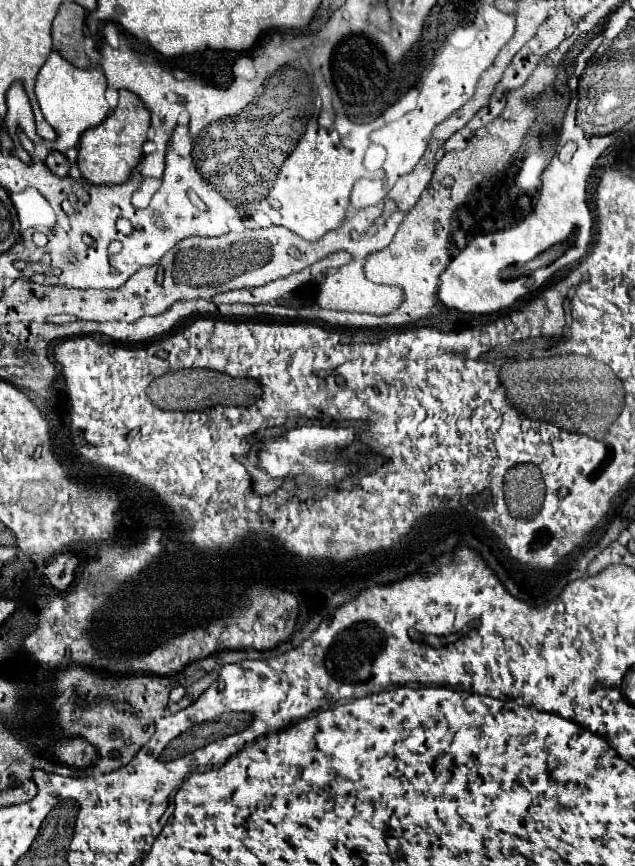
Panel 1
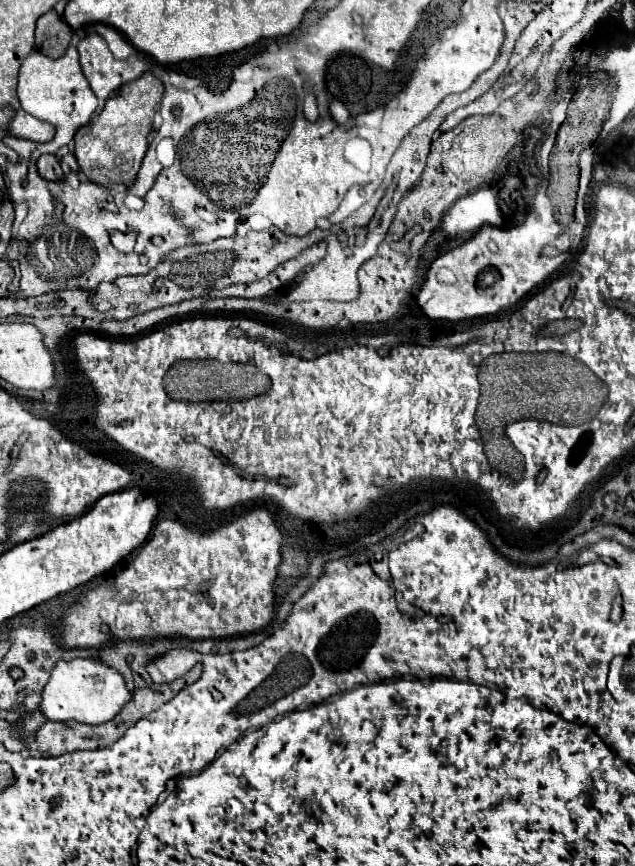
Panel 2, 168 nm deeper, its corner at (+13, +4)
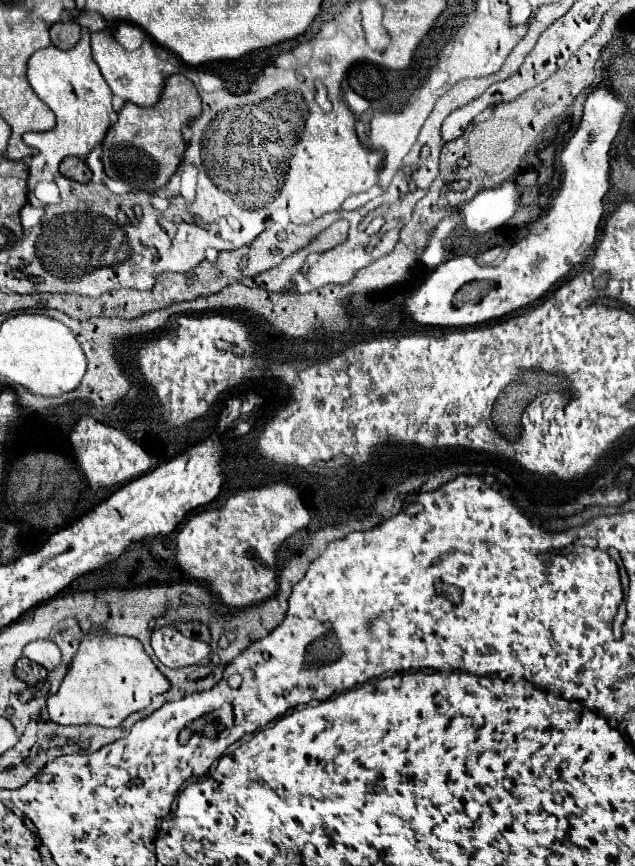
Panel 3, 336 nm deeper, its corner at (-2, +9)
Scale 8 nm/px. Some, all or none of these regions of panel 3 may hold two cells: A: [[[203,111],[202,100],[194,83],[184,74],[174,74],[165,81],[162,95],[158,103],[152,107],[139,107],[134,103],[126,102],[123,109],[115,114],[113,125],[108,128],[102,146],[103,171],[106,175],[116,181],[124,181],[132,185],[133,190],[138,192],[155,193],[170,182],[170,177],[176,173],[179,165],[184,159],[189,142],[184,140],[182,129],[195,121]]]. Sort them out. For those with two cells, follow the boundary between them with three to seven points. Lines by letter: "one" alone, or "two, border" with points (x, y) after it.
A: one

